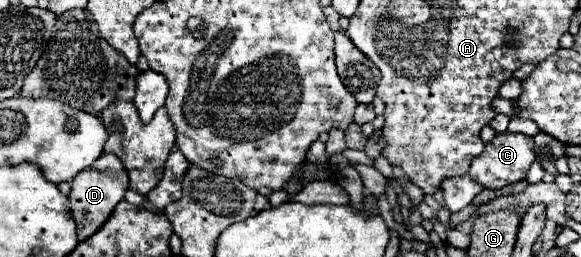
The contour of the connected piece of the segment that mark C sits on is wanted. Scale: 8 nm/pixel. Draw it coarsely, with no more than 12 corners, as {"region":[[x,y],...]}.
{"region":[[504,132],[486,142],[468,176],[486,188],[524,180],[530,136]]}

